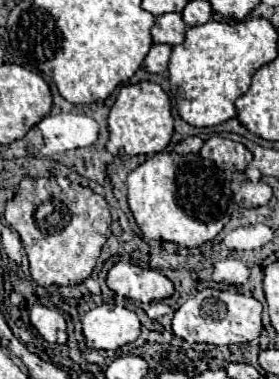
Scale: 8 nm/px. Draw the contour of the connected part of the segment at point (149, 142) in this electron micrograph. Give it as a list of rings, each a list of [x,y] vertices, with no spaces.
[[[140,81],[136,85],[124,85],[108,115],[108,143],[106,149],[112,155],[154,155],[166,149],[174,133],[174,119],[170,113],[170,99],[152,81]]]

